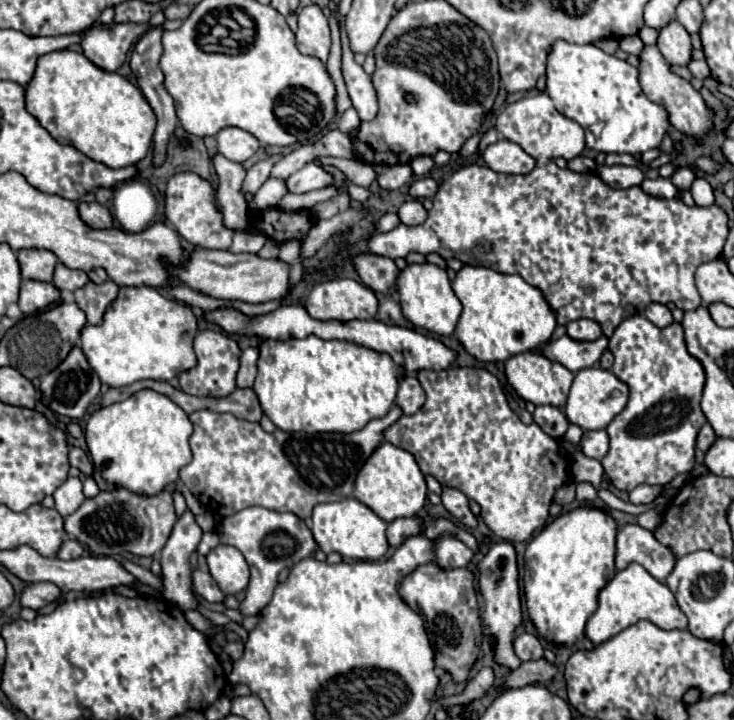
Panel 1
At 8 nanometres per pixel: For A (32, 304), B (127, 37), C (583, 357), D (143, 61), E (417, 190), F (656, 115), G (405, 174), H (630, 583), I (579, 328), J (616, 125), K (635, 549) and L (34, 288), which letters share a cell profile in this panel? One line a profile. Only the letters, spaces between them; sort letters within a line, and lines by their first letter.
A L
B
C
D
E
F J
G
H
I
K

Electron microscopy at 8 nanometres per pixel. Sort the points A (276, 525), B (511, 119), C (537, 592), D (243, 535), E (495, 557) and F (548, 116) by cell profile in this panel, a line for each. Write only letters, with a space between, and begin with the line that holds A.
A D
B F
C
E

